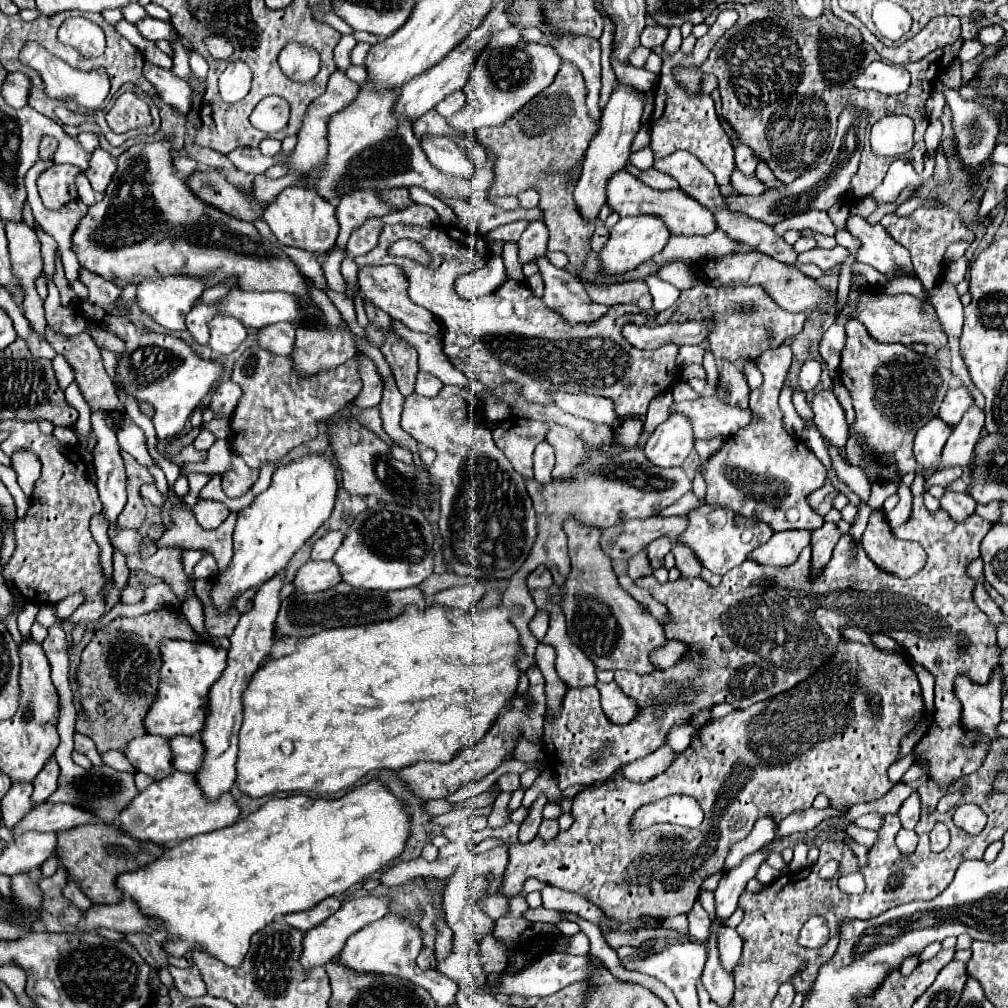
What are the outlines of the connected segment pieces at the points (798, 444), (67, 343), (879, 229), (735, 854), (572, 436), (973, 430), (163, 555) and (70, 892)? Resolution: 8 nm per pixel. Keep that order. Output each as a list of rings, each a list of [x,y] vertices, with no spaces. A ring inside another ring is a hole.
[[[784,343],[776,349],[762,353],[756,363],[762,371],[763,383],[750,393],[749,408],[754,411],[750,427],[744,427],[730,441],[724,441],[722,449],[710,459],[702,461],[706,479],[706,503],[716,507],[730,507],[746,519],[758,519],[770,525],[774,531],[786,529],[818,529],[824,525],[824,517],[810,509],[808,495],[824,483],[826,469],[822,461],[802,443],[802,439],[790,437],[782,427],[782,413],[778,409],[780,389],[784,385],[792,351]]]
[[[46,325],[46,339],[56,349],[56,353],[60,353],[60,355],[64,355],[68,359],[68,363],[76,371],[76,383],[80,385],[80,391],[82,391],[84,399],[88,401],[88,405],[92,409],[114,411],[120,405],[120,401],[116,397],[116,391],[114,391],[114,385],[112,385],[110,377],[104,371],[104,363],[102,363],[102,357],[100,357],[100,349],[90,339],[90,335],[86,335],[86,332],[84,332],[78,335],[72,335],[72,337],[66,337],[64,333],[60,333],[60,331],[52,329],[50,325]]]
[[[846,201],[846,205],[850,209],[846,227],[848,227],[850,235],[860,241],[856,259],[860,263],[872,265],[874,269],[884,273],[888,279],[892,279],[894,271],[898,271],[898,269],[904,269],[906,273],[914,273],[906,247],[898,245],[880,223],[870,225],[864,217],[856,215],[854,209],[856,209],[858,201]]]
[[[770,817],[758,819],[758,823],[754,825],[752,833],[744,841],[736,843],[730,849],[730,853],[725,861],[725,870],[728,871],[737,867],[744,857],[758,851],[758,849],[762,849],[762,845],[770,843],[772,839],[774,839],[774,821]]]
[[[546,421],[546,425],[548,425],[546,441],[552,443],[556,449],[556,465],[554,465],[552,477],[560,479],[560,477],[570,475],[574,471],[574,467],[588,455],[584,451],[582,441],[576,437],[576,433],[572,429],[558,425],[554,421]]]
[[[972,405],[964,413],[960,423],[954,427],[952,435],[948,437],[948,441],[946,441],[944,449],[942,449],[938,469],[964,467],[968,463],[976,443],[978,443],[982,427],[984,427],[984,411],[978,409],[976,405]]]
[[[158,547],[154,555],[150,555],[148,559],[142,561],[142,569],[148,571],[150,575],[162,579],[166,585],[170,585],[176,599],[180,603],[186,603],[188,591],[190,591],[190,581],[184,571],[182,553],[184,553],[184,549],[180,549],[180,547]]]
[[[70,881],[66,887],[64,887],[64,897],[68,897],[80,911],[88,911],[88,907],[92,907],[94,903],[86,897],[86,893],[82,891],[82,887],[74,881]]]

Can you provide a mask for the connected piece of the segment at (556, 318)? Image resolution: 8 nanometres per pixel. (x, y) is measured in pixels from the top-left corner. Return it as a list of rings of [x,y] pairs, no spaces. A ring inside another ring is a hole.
[[[384,225],[378,245],[370,253],[356,257],[356,263],[402,265],[408,275],[410,299],[436,315],[446,331],[442,335],[446,357],[468,379],[478,379],[490,389],[500,389],[504,383],[516,383],[518,393],[526,401],[538,405],[554,405],[550,399],[554,391],[594,393],[610,397],[616,403],[616,411],[622,411],[622,417],[644,417],[648,403],[658,393],[664,393],[672,387],[674,381],[668,379],[668,369],[672,365],[678,369],[676,357],[680,345],[664,345],[656,351],[640,351],[622,339],[622,327],[644,315],[626,313],[624,317],[620,315],[620,319],[616,319],[618,307],[610,307],[606,315],[598,319],[598,323],[578,323],[578,327],[574,327],[564,323],[562,315],[550,311],[540,299],[536,299],[524,283],[513,279],[482,296],[480,301],[466,301],[454,291],[454,279],[458,279],[462,273],[468,273],[468,259],[470,257],[464,259],[462,253],[448,251],[448,229],[442,225],[430,229],[416,225]],[[402,237],[420,241],[432,255],[432,265],[422,267],[413,259],[390,257],[386,253],[388,245]]]

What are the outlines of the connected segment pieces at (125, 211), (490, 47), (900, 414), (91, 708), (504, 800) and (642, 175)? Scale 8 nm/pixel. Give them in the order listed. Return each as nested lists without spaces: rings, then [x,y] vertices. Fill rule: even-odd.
[[[168,137],[150,145],[132,145],[118,157],[118,169],[114,173],[114,179],[110,181],[110,187],[104,193],[104,199],[88,209],[78,229],[74,231],[74,253],[80,265],[120,287],[126,287],[128,283],[140,283],[146,277],[154,277],[154,271],[160,275],[186,273],[196,277],[208,277],[212,273],[212,285],[224,281],[230,275],[236,275],[236,283],[244,291],[294,293],[302,297],[306,315],[318,315],[306,291],[304,275],[294,267],[294,263],[272,243],[264,241],[252,223],[234,219],[232,215],[226,215],[224,211],[210,207],[210,203],[202,203],[198,195],[194,195],[194,191],[186,187],[186,181],[176,175],[172,151],[172,139]]]
[[[518,27],[504,29],[496,33],[480,53],[474,71],[462,89],[466,93],[466,105],[450,117],[448,123],[464,133],[480,127],[500,127],[506,119],[510,119],[510,115],[514,115],[514,111],[520,111],[530,99],[534,99],[534,95],[544,91],[552,83],[558,69],[560,57],[552,45],[524,41]]]
[[[858,319],[848,321],[846,347],[842,349],[840,363],[840,379],[850,391],[856,411],[856,419],[848,429],[848,461],[862,469],[874,469],[874,483],[902,479],[906,471],[916,471],[916,459],[912,453],[914,431],[938,413],[950,377],[952,371],[938,359],[920,355],[904,345],[880,345],[876,339],[870,339],[870,333],[858,323]],[[862,443],[868,449],[864,449]],[[878,463],[892,471],[878,471]]]
[[[158,609],[150,611],[140,617],[116,617],[102,629],[98,629],[92,637],[92,641],[84,647],[82,651],[82,663],[78,671],[78,683],[80,683],[80,693],[82,693],[82,711],[78,713],[76,721],[76,731],[86,733],[94,743],[100,753],[118,749],[126,751],[128,743],[144,735],[144,717],[148,709],[152,707],[156,693],[158,693],[158,679],[160,679],[160,667],[162,667],[162,653],[160,653],[160,643],[164,639],[198,639],[194,629],[190,627],[188,619],[180,609]]]
[[[500,793],[494,801],[494,807],[492,807],[492,813],[488,815],[488,827],[492,829],[498,829],[498,827],[504,827],[508,821],[510,821],[510,809],[508,809],[508,801],[510,801],[510,793]]]
[[[628,163],[626,169],[632,171],[634,177],[638,177],[640,181],[644,181],[646,185],[650,185],[650,187],[654,187],[654,189],[678,189],[678,187],[680,187],[676,179],[672,179],[670,175],[660,173],[660,171],[656,171],[656,169],[646,169],[646,171],[642,171],[642,169],[634,167],[632,163]]]

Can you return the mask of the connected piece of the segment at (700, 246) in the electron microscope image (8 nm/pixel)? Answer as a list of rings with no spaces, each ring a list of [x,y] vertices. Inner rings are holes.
[[[716,229],[708,237],[676,237],[672,235],[668,245],[664,247],[664,261],[666,263],[698,263],[708,257],[730,255],[730,253],[752,253],[756,247],[746,247],[744,243],[732,239],[724,231]]]

